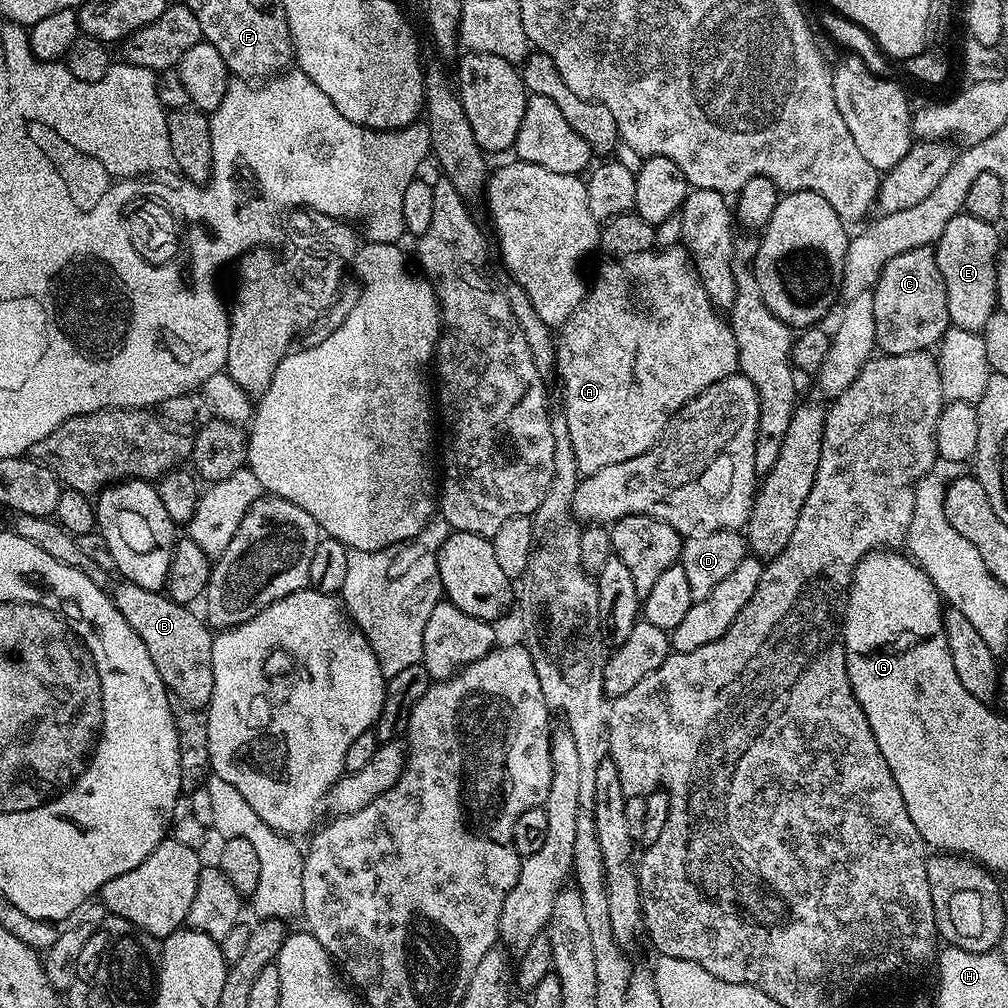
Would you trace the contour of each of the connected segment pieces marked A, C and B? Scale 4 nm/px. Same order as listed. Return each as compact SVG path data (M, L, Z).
M677 246L674 248L662 248L642 254L634 254L620 259L612 258L596 272L596 281L591 281L587 289L584 301L574 310L574 314L559 329L556 340L556 370L558 380L564 383L564 408L562 415L566 418L566 426L570 434L570 446L574 446L574 458L581 477L594 474L602 466L614 466L614 462L626 462L630 458L638 458L646 450L656 445L664 427L668 421L690 403L698 394L702 394L714 382L718 382L727 376L737 375L740 363L738 362L738 346L734 342L732 325L727 323L725 317L714 307L712 299L706 294L706 290L700 281L700 275L696 273L696 267L692 265L692 258L687 248Z
M935 247L906 250L906 254L898 254L898 258L890 258L890 262L886 262L878 278L876 287L871 289L871 294L874 298L876 346L885 356L935 349L952 324L950 310L946 306L946 282L942 270L938 270Z
M120 582L116 589L111 589L110 595L118 614L122 614L122 618L126 618L126 622L130 622L134 634L138 634L138 638L142 638L142 643L146 646L146 651L149 652L150 659L154 662L154 670L158 670L158 674L169 693L175 699L182 701L185 708L207 709L214 692L213 633L210 631L209 625L201 617L200 621L192 613L191 607L174 602L166 594L154 590L142 590L142 586L137 584Z

